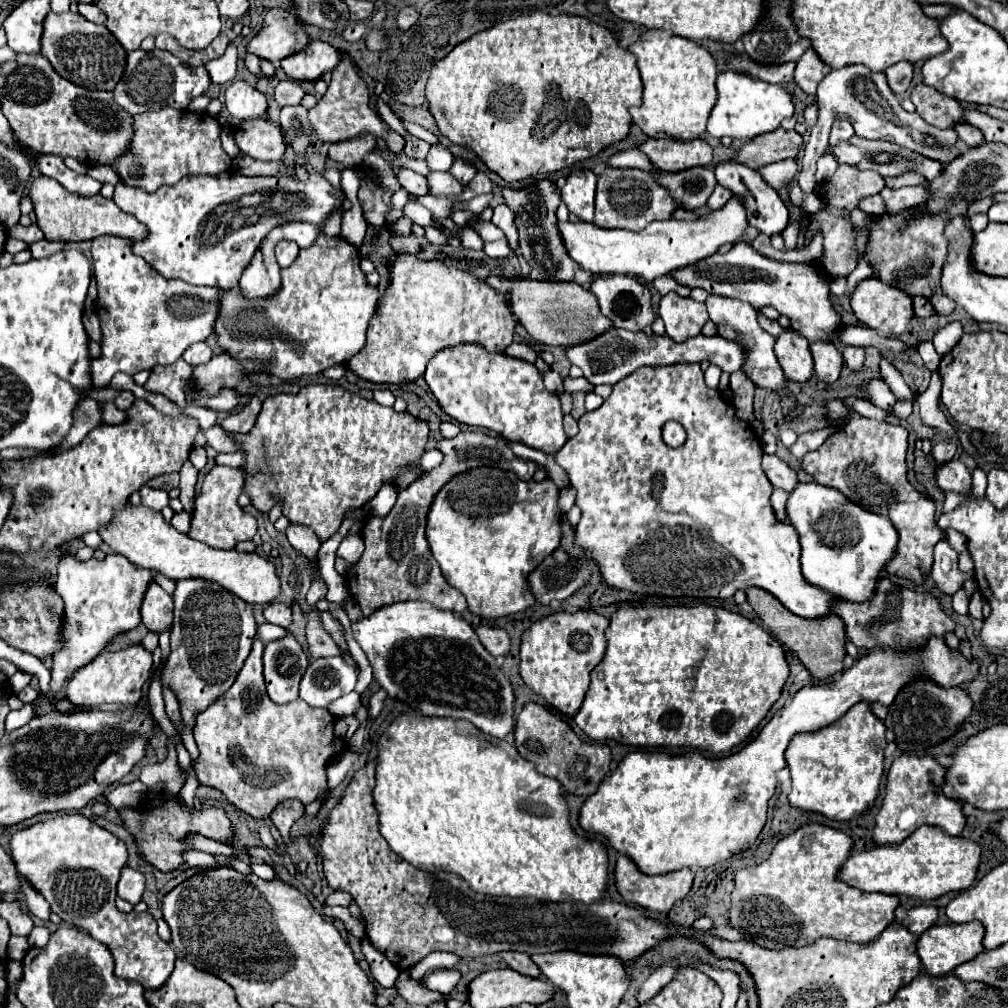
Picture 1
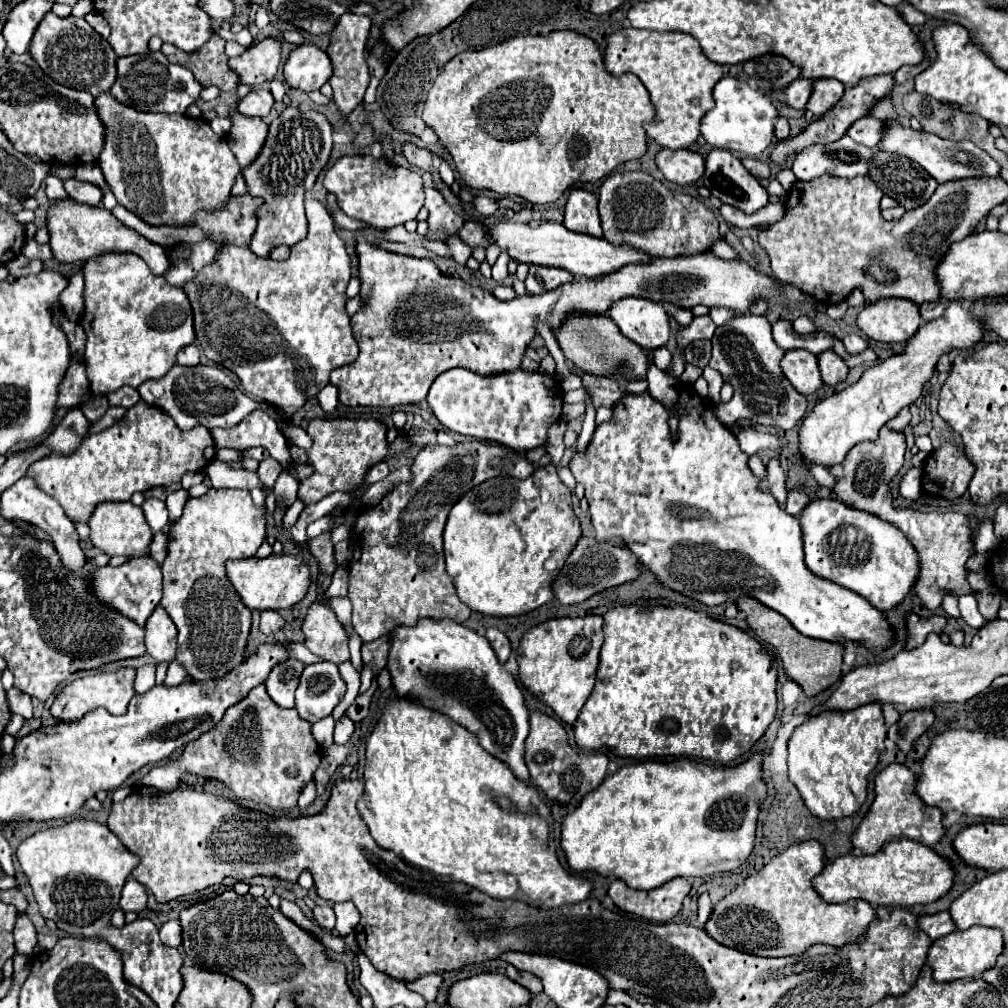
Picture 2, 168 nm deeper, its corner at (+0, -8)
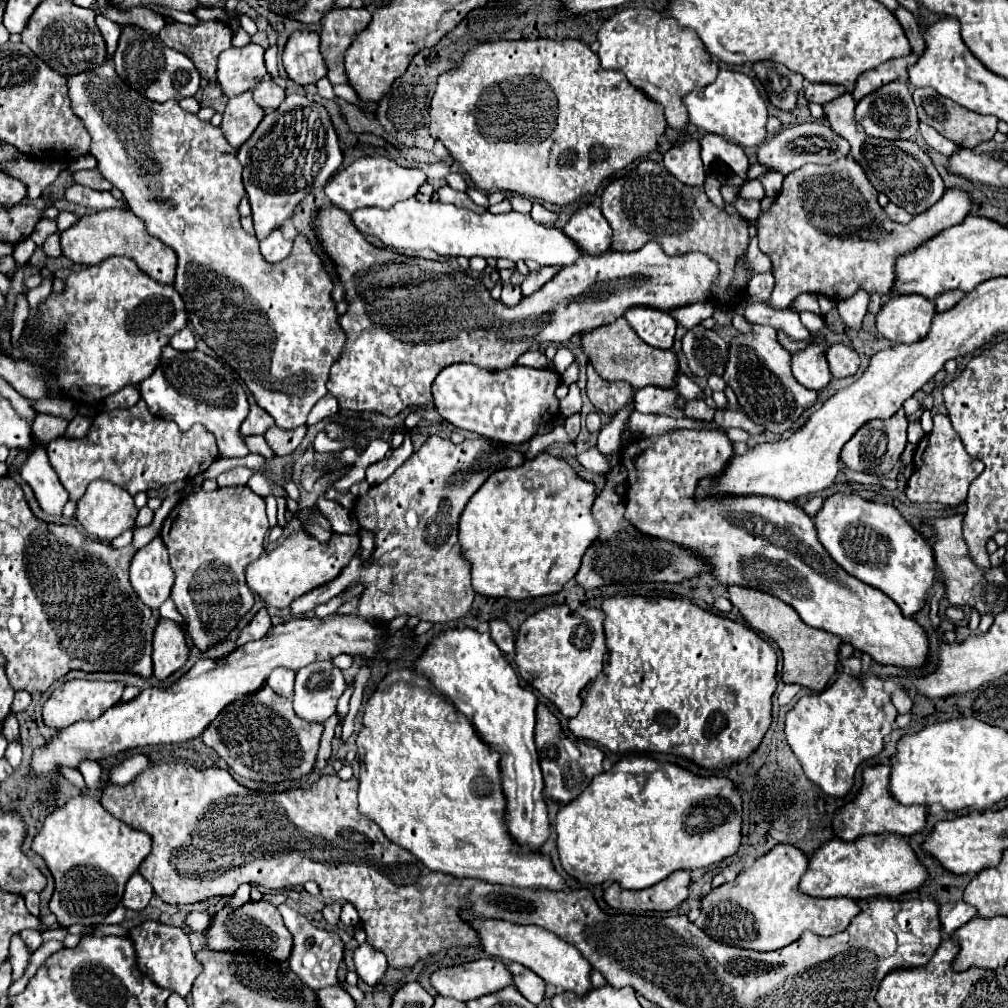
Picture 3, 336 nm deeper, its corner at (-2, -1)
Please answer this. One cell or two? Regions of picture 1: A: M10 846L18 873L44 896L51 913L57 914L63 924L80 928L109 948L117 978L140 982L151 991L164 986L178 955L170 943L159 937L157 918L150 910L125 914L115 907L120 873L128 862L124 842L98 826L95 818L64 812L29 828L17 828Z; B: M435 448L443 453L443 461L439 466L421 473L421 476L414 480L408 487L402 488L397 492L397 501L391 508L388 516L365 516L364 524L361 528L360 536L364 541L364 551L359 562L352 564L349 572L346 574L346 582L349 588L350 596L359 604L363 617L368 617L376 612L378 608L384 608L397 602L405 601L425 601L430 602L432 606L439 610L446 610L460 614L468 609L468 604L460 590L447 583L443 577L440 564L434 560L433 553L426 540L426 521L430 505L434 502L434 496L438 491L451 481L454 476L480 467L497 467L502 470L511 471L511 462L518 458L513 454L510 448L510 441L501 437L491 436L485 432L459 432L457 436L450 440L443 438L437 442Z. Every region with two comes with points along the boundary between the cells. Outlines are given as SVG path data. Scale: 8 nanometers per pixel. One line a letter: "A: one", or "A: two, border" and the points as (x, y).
A: one
B: one

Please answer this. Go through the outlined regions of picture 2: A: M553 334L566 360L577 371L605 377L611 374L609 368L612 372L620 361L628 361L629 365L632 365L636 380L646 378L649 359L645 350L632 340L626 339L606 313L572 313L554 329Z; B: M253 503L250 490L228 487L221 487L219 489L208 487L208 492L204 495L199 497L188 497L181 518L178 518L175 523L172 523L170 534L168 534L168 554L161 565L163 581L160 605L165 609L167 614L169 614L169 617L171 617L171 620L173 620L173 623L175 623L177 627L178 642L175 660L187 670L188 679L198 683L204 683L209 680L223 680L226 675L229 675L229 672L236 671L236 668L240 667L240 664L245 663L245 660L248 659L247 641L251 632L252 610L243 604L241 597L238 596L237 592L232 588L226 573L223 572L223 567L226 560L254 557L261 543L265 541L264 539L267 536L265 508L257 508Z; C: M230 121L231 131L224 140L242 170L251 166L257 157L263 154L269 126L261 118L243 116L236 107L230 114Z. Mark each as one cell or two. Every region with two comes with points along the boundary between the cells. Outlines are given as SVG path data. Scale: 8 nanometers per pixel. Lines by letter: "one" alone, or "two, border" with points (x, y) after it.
A: one
B: one
C: one

